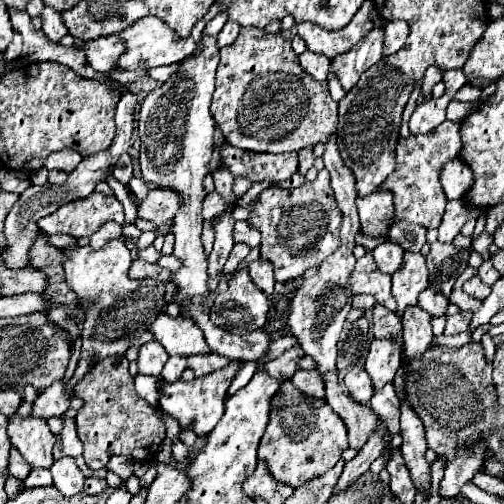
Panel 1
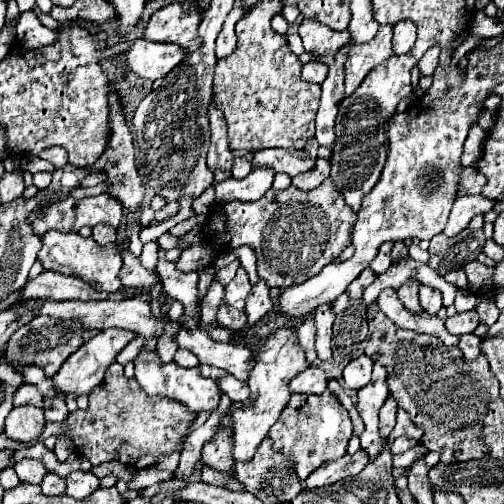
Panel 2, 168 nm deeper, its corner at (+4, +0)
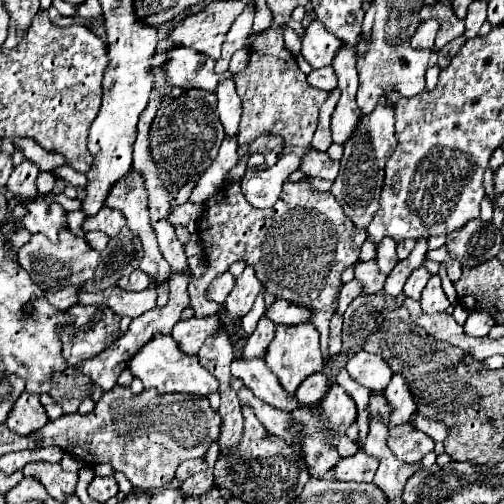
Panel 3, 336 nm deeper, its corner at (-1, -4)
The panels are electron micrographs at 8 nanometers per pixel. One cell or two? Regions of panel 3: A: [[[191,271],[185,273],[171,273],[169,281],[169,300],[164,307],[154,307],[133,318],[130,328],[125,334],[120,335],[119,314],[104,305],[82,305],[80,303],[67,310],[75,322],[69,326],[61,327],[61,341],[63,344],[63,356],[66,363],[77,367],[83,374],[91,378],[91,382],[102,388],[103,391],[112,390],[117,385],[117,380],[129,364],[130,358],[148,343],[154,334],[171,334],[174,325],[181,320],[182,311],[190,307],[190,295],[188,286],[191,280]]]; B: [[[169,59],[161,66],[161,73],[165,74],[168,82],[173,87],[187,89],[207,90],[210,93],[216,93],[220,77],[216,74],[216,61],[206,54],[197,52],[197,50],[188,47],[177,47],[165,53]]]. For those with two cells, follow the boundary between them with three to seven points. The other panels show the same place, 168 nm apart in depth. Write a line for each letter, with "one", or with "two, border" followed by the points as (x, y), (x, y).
A: two, border (121, 335), (100, 353), (85, 359), (77, 366)
B: one

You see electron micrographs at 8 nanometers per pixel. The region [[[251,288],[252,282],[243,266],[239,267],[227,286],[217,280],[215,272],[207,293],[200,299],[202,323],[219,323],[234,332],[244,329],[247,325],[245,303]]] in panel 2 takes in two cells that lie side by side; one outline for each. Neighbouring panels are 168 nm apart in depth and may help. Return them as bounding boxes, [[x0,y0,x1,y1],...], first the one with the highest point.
[[216,267,252,331],[200,272,224,325]]

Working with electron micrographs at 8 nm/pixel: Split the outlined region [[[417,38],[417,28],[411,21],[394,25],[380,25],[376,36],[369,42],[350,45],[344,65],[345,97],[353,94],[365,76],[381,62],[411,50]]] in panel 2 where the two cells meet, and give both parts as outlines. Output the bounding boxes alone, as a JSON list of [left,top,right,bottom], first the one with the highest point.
[[392,21,417,56],[344,25,394,97]]

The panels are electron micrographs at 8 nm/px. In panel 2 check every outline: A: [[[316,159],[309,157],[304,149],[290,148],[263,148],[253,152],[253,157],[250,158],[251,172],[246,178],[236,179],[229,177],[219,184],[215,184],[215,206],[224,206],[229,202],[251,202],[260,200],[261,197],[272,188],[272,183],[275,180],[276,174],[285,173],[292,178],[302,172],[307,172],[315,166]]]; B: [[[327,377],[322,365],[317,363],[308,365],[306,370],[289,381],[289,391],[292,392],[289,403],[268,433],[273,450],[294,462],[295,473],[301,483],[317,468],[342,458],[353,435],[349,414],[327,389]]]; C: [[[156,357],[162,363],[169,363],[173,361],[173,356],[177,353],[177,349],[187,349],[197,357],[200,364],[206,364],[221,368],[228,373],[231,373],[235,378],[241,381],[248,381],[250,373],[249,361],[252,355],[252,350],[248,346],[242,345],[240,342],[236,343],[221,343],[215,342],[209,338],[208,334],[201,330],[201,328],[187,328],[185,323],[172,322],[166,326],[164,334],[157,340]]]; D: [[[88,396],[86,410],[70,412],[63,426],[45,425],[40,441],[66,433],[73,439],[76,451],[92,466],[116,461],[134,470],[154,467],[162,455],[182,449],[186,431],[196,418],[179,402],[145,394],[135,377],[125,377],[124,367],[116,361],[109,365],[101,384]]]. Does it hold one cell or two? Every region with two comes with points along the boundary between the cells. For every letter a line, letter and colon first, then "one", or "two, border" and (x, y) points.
A: two, border (251, 169), (267, 166), (276, 173)
B: two, border (326, 389), (317, 394), (292, 393)
C: two, border (178, 322), (177, 329), (172, 336), (178, 348)
D: one

